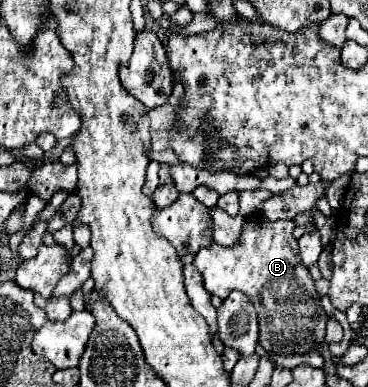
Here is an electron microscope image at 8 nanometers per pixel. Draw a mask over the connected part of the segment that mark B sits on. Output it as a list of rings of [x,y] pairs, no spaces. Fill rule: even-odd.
[[[247,217],[241,241],[235,247],[211,243],[193,257],[195,269],[203,275],[205,289],[225,299],[231,289],[247,293],[259,313],[259,343],[265,351],[279,355],[307,353],[317,341],[325,339],[327,315],[319,303],[315,281],[303,267],[293,237],[295,221],[267,221]],[[287,321],[291,325],[287,325]]]

